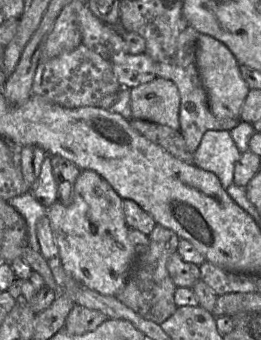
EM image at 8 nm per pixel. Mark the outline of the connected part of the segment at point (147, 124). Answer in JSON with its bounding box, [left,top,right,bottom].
[129,118,194,164]

